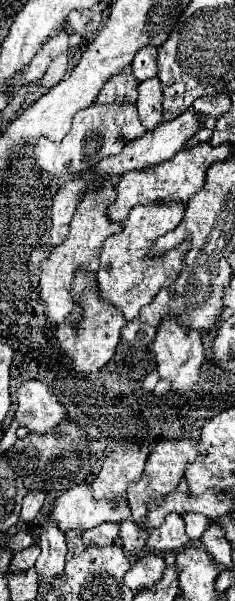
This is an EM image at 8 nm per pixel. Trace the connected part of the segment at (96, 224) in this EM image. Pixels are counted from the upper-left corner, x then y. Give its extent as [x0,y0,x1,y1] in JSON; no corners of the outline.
[40,182,123,324]

